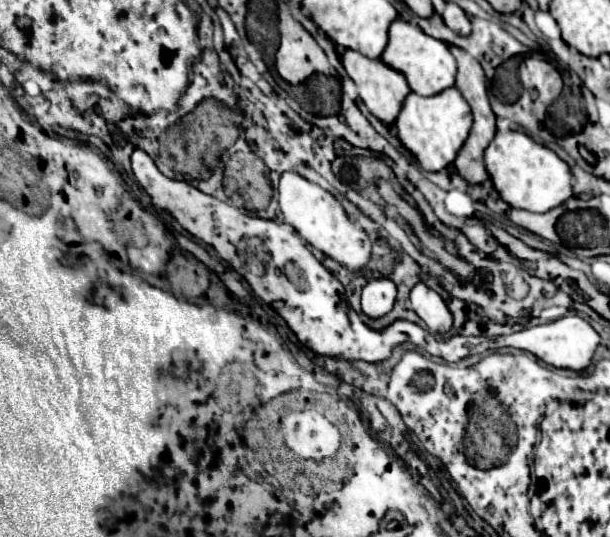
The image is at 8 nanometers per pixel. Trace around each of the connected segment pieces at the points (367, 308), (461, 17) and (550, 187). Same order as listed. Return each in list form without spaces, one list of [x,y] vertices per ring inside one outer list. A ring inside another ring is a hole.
[[[388,278],[370,280],[362,290],[362,312],[370,318],[386,316],[396,300],[396,284]]]
[[[448,2],[448,4],[446,4],[446,10],[444,10],[442,18],[444,18],[446,26],[448,26],[450,30],[454,30],[456,34],[460,34],[460,36],[468,36],[470,30],[472,30],[472,28],[470,28],[470,18],[468,18],[466,12],[464,12],[458,4],[454,4],[454,2]]]
[[[496,132],[494,140],[484,150],[484,164],[500,198],[528,212],[548,212],[572,196],[570,168],[550,148],[536,144],[524,132]]]

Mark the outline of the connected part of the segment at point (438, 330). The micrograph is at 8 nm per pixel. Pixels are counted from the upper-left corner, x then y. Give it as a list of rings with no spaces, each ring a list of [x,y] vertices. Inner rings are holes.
[[[416,284],[410,292],[410,302],[414,312],[426,322],[432,334],[444,334],[452,328],[452,314],[440,294],[430,290],[426,284]]]

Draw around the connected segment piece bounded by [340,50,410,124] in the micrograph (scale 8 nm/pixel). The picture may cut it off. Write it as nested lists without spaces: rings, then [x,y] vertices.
[[[346,50],[346,52],[340,56],[340,60],[342,60],[342,64],[344,64],[348,76],[354,80],[354,84],[356,84],[356,88],[358,88],[358,96],[360,96],[360,100],[364,102],[364,106],[366,106],[378,120],[382,120],[384,124],[392,124],[392,122],[396,120],[400,108],[402,108],[404,98],[410,94],[410,86],[408,86],[406,78],[404,78],[398,70],[386,66],[382,60],[370,60],[370,58],[366,58],[364,54],[354,52],[354,50]]]

